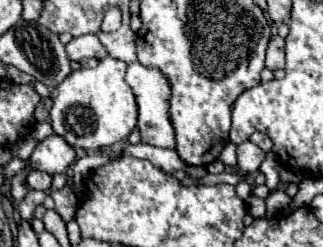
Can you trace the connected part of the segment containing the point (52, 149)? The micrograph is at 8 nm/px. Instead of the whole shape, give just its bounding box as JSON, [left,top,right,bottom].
[29,133,77,175]

